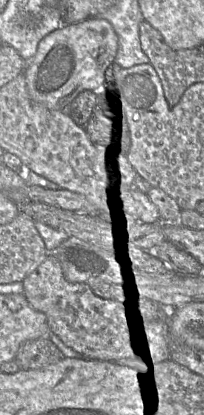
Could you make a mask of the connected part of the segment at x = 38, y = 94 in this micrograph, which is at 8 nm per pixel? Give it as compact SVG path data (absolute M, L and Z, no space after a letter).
M101 17L67 24L39 43L32 60L24 71L31 98L52 109L65 108L82 91L102 92L106 77L114 64L119 49L119 38L113 25Z

